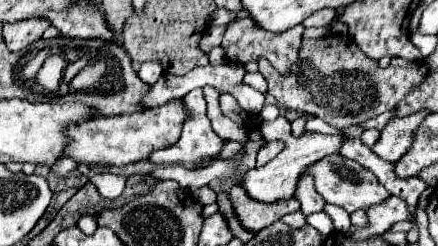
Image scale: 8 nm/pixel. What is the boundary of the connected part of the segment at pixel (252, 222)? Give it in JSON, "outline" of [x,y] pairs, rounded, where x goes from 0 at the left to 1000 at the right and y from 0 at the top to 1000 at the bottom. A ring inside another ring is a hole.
{"outline":[[[532,756],[527,780],[523,780],[523,797],[527,797],[527,821],[537,837],[537,862],[541,862],[550,911],[564,935],[610,927],[628,894],[637,894],[646,870],[674,862],[687,837],[674,797],[669,805],[655,805],[651,821],[619,821],[619,829],[587,821],[587,813],[568,805],[564,780],[550,756]]]}

